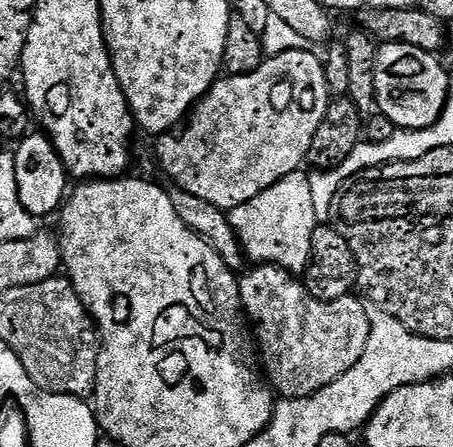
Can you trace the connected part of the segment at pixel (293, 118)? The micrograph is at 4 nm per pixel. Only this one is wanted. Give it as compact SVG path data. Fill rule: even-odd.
M289 50L280 56L273 56L264 59L255 72L241 74L240 76L224 75L215 81L215 85L200 98L199 103L191 109L185 123L178 130L172 130L166 134L160 135L155 144L155 156L159 159L159 164L163 167L163 172L169 179L175 183L174 187L181 192L188 192L197 198L205 198L213 206L224 210L232 210L235 207L243 206L250 199L257 198L265 190L269 190L275 183L281 182L294 172L300 171L307 160L307 151L311 148L313 134L317 134L317 126L321 124L321 118L325 118L327 105L329 103L329 93L327 91L327 74L325 64L322 59L319 60L313 54L314 51L308 50L298 52Z

